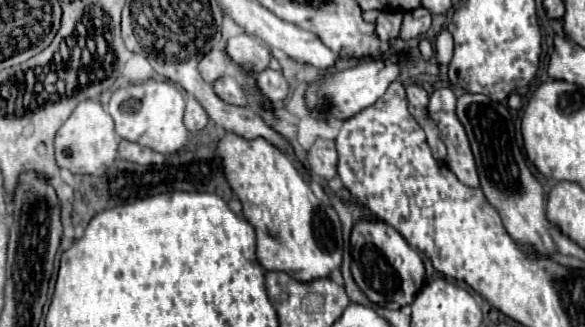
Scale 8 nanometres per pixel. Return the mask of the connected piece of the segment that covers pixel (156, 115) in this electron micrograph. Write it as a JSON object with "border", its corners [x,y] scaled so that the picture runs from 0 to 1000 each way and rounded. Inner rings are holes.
{"border":[[[256,242],[239,260],[219,260],[195,278],[185,346],[195,364],[195,394],[209,425],[250,443],[270,468],[301,468],[311,456],[321,419],[321,394],[315,388],[315,297],[291,248]]]}

